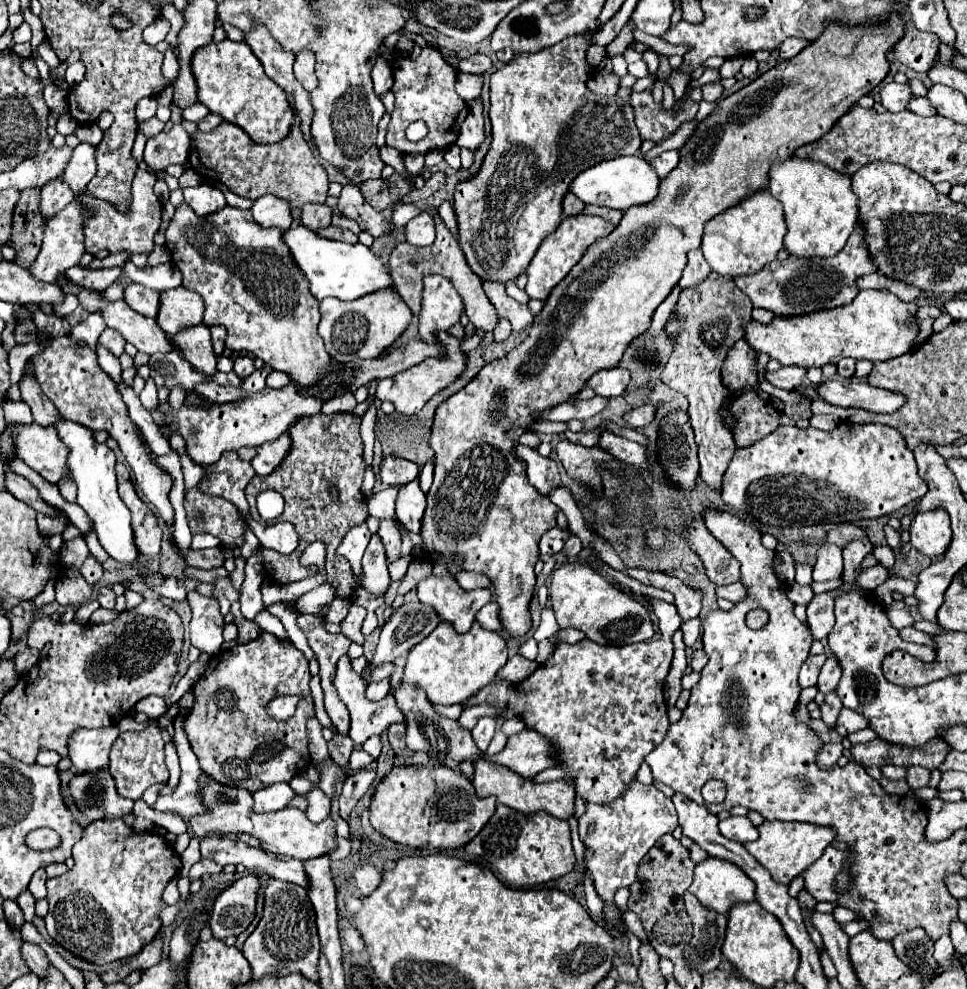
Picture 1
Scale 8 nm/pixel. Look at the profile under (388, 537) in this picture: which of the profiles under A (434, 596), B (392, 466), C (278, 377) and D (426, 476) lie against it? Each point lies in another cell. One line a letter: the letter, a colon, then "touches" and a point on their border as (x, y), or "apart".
A: apart
B: apart
C: apart
D: apart

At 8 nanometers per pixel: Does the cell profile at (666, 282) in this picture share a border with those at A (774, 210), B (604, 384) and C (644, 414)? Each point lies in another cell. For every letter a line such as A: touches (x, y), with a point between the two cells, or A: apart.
A: touches (724, 211)
B: touches (599, 371)
C: apart

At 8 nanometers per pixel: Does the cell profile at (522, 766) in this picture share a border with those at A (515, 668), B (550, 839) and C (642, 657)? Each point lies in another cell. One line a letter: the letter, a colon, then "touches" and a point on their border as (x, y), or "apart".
A: apart
B: apart
C: touches (546, 741)

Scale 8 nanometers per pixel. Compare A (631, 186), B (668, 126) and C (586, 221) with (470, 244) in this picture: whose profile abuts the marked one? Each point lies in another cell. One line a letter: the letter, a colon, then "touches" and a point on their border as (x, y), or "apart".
A: touches (597, 163)
B: touches (634, 121)
C: touches (542, 242)

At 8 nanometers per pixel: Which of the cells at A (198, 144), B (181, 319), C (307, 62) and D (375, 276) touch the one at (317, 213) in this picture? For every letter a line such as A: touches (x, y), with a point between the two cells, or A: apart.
A: touches (307, 203)
B: apart
C: apart
D: touches (308, 227)

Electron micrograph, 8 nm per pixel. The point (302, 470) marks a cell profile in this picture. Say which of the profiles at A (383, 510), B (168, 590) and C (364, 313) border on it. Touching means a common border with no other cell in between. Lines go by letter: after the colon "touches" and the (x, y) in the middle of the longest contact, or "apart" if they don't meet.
A: touches (367, 505)
B: apart
C: apart

